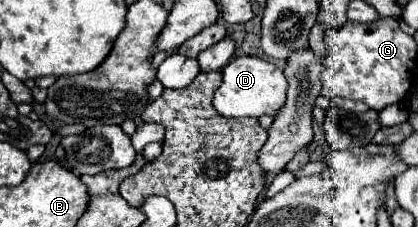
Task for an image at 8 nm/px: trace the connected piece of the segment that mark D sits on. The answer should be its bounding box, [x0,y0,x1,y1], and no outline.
[213,57,287,117]

